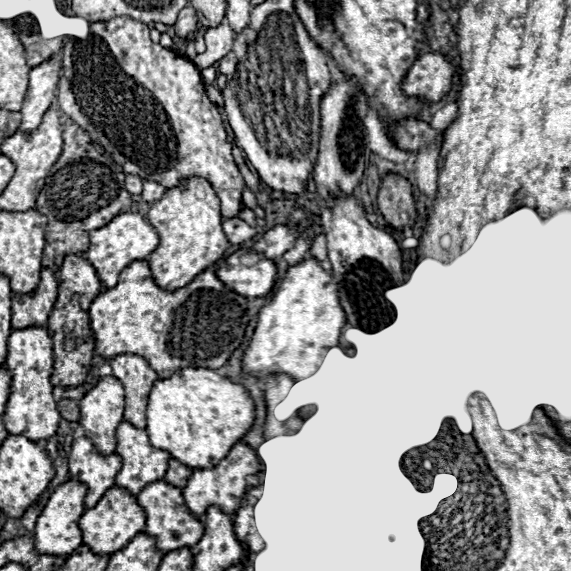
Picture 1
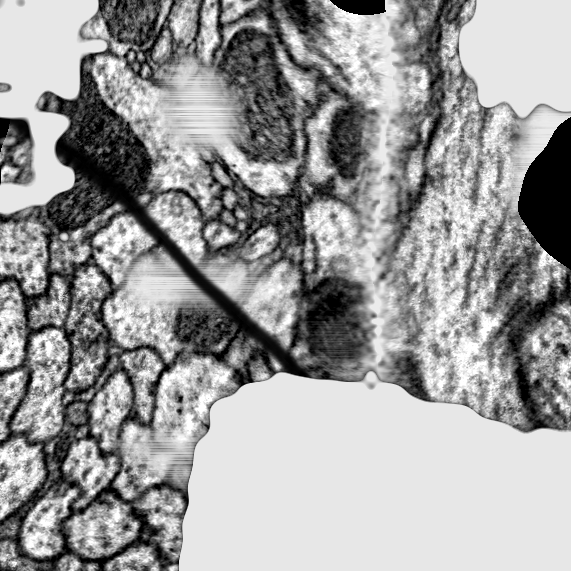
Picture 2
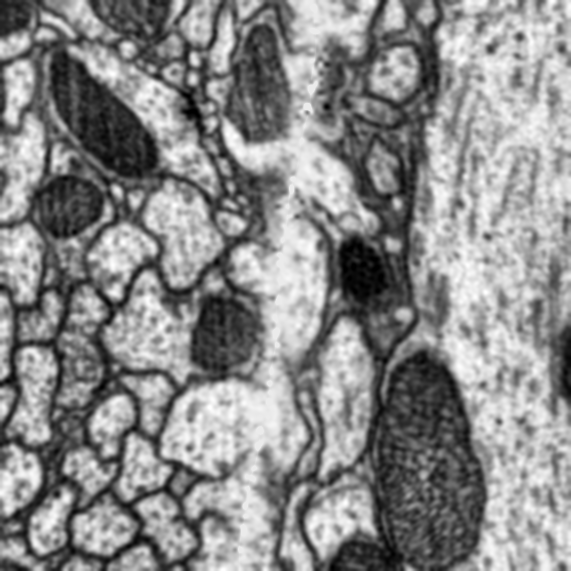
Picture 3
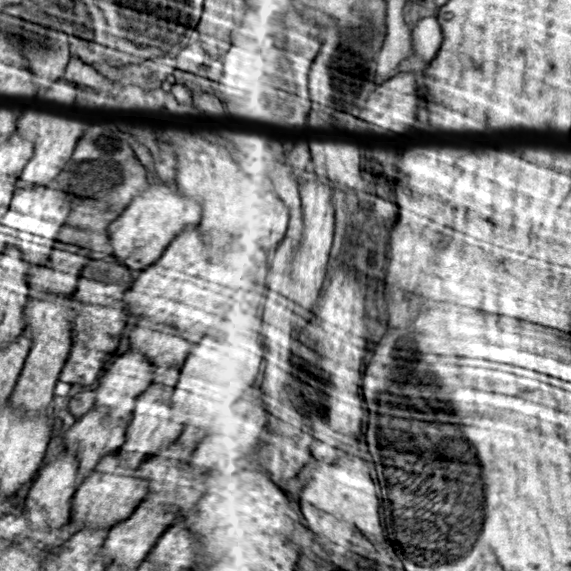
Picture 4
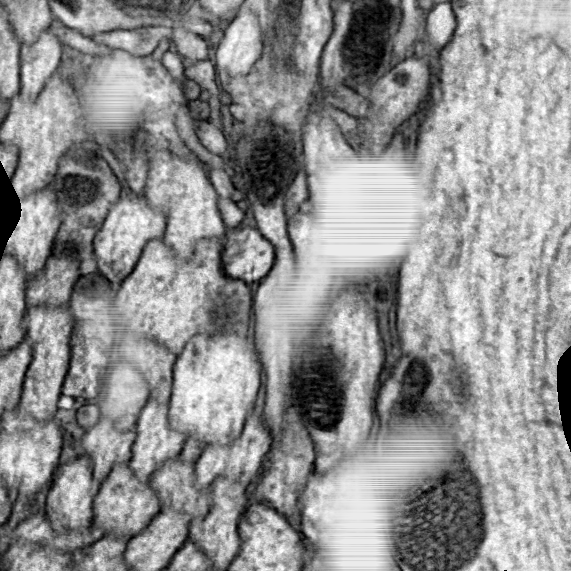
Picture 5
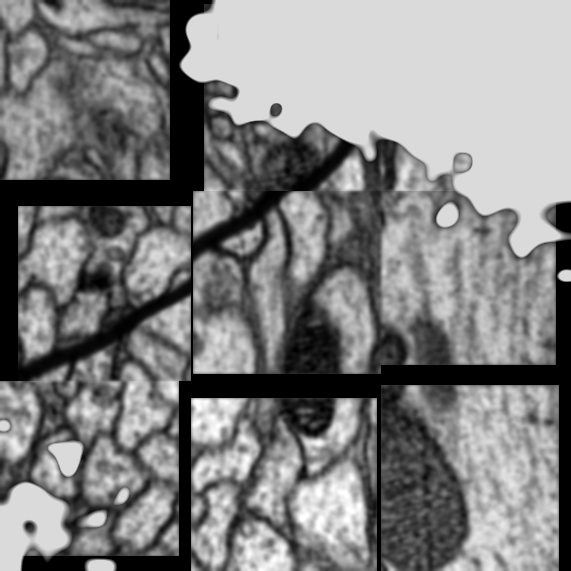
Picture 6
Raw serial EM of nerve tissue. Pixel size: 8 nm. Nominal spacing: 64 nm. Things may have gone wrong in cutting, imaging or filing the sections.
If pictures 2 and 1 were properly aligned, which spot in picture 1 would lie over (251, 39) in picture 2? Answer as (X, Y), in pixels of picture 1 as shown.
(280, 15)

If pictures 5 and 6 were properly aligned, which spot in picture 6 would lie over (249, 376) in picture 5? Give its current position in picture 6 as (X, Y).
(246, 361)

